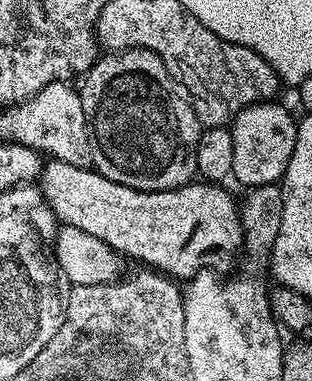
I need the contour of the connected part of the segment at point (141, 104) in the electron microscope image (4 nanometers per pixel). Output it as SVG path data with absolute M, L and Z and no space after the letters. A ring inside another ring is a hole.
M133 47L130 51L105 53L85 72L79 94L83 113L89 126L89 138L96 150L106 159L99 167L101 174L116 183L140 191L166 191L194 182L197 175L195 153L203 125L195 117L188 98L175 86L163 61L154 51Z

